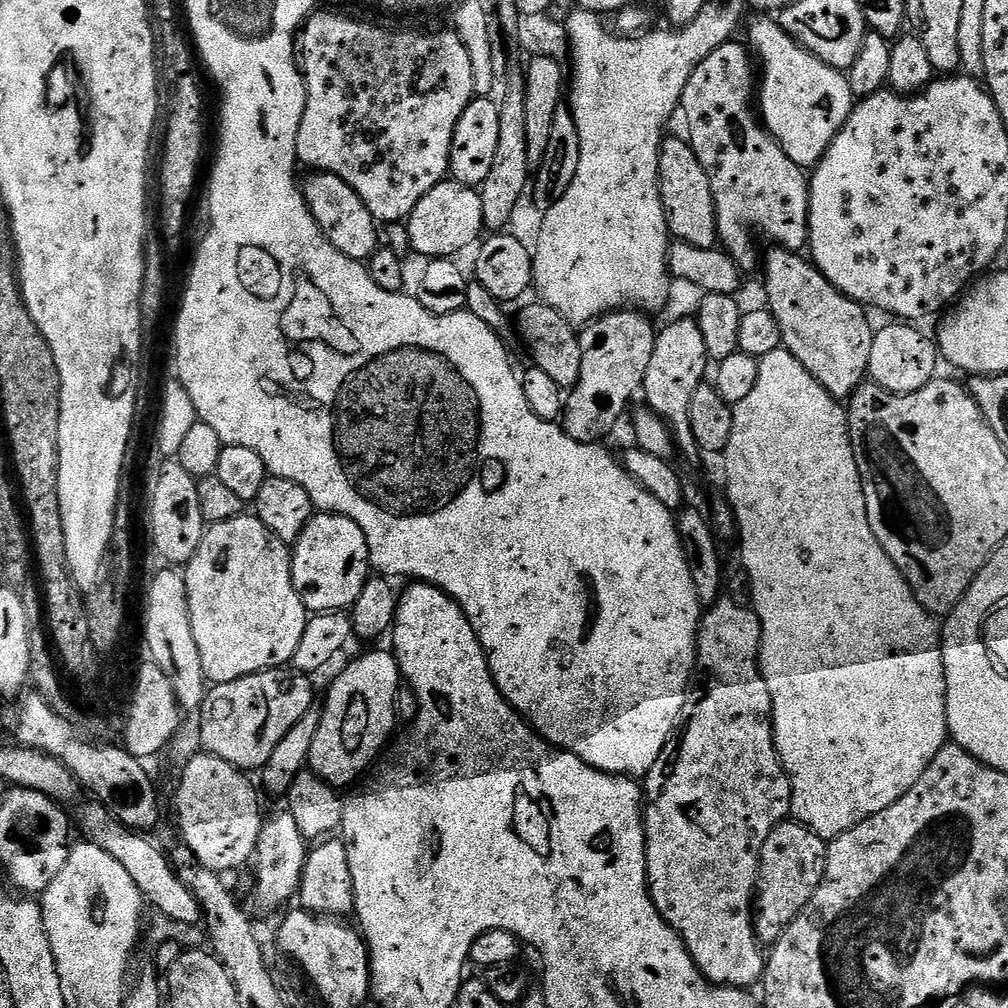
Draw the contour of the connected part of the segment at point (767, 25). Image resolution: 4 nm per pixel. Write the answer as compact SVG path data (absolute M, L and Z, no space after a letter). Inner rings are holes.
M760 19L764 20L754 21L746 37L762 69L762 79L758 84L758 115L764 127L778 142L778 146L786 150L786 158L790 158L790 162L805 170L815 169L826 150L830 150L844 123L850 118L854 107L852 87L841 69L830 66L825 60L803 48L775 19Z

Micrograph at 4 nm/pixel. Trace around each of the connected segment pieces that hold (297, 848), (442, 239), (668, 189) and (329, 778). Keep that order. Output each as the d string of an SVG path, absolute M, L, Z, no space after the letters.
M287 810L276 812L260 825L256 843L256 908L260 912L276 912L288 899L295 897L300 890L300 871L304 868L304 859L310 851L309 841L298 830L294 814Z
M446 178L438 186L434 186L430 194L420 199L418 206L414 206L414 210L408 215L406 223L415 255L424 256L423 258L456 258L459 257L459 252L466 251L468 247L471 249L481 239L480 232L485 231L482 198L473 185L460 184L454 179Z
M669 135L660 145L660 197L666 214L668 231L679 243L714 248L718 244L718 222L710 178L694 154L687 139Z
M391 651L368 652L350 661L329 686L328 697L322 700L321 724L307 767L337 790L359 781L365 775L363 772L377 763L389 743L392 727L397 727L396 695L401 686L400 662Z

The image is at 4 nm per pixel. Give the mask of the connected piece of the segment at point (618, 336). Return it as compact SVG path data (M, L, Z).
M617 310L593 320L579 333L582 354L582 374L575 388L567 393L562 427L564 433L583 444L599 444L607 441L607 436L616 428L616 423L624 416L628 403L643 389L646 370L654 354L657 329L647 315L639 310Z

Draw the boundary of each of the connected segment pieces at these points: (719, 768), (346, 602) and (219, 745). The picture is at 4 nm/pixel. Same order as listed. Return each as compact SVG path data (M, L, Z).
M721 598L701 615L700 635L696 637L696 672L698 683L688 697L680 723L674 738L662 750L658 762L642 780L644 793L644 853L648 863L648 891L652 893L652 901L662 918L684 940L688 952L694 958L700 972L711 983L726 984L729 988L751 989L751 984L759 985L764 975L766 952L756 939L753 904L756 894L756 878L760 875L760 855L766 838L776 829L777 824L789 819L792 811L792 787L790 778L784 773L780 755L772 733L772 703L770 690L766 690L766 682L760 673L760 643L762 642L762 626L755 610L747 603L739 604L736 600Z
M322 512L313 515L311 522L302 530L296 539L292 553L292 581L302 598L309 613L344 612L351 609L352 603L362 594L362 586L370 579L370 565L368 563L368 547L366 534L348 516L339 516L333 512Z
M269 668L266 672L255 672L234 682L209 687L198 716L203 751L241 770L262 769L282 738L311 709L314 697L308 680L311 679L307 675L292 670Z

